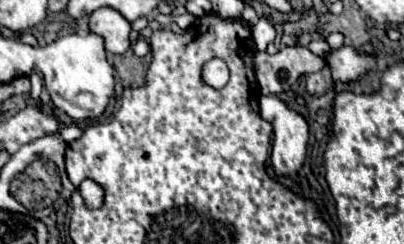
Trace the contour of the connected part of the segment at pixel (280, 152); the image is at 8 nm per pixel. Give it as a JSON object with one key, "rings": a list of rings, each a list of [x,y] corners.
{"rings":[[[275,95],[261,97],[261,117],[273,125],[271,163],[277,173],[291,175],[301,169],[307,153],[309,125],[295,109]]]}

